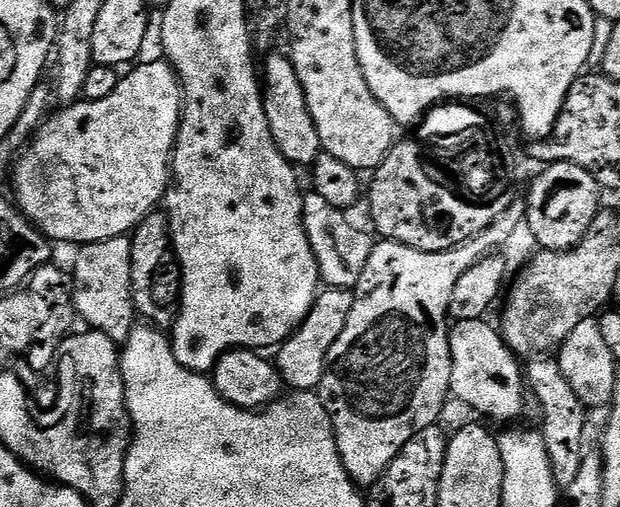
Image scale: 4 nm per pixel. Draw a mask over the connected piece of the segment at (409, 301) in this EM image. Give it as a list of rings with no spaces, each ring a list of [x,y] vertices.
[[[513,202],[485,232],[479,232],[474,239],[468,240],[465,244],[460,244],[458,247],[451,248],[445,252],[414,250],[410,246],[398,243],[396,240],[381,239],[374,244],[369,261],[366,262],[361,278],[354,287],[352,309],[346,318],[346,327],[342,330],[342,334],[338,334],[338,342],[334,342],[334,346],[330,346],[330,354],[328,355],[328,361],[322,374],[322,382],[318,389],[320,404],[324,408],[324,415],[330,418],[332,429],[336,435],[336,445],[338,446],[338,454],[342,458],[342,466],[346,470],[348,477],[352,479],[352,483],[361,489],[371,489],[372,485],[380,481],[380,476],[388,469],[390,462],[394,462],[394,458],[402,450],[402,446],[406,446],[406,442],[410,442],[410,438],[414,438],[414,434],[418,434],[418,430],[431,428],[439,421],[436,419],[439,418],[440,411],[444,408],[444,403],[450,400],[450,389],[452,386],[450,382],[452,355],[450,354],[450,342],[448,341],[448,333],[450,331],[450,317],[448,314],[450,294],[454,291],[454,285],[458,282],[458,278],[462,278],[462,274],[466,274],[466,270],[470,270],[470,266],[474,266],[479,260],[484,259],[485,256],[500,250],[500,247],[515,234],[516,227],[519,224],[521,227],[525,216],[525,209],[521,205],[519,208],[519,203]]]

